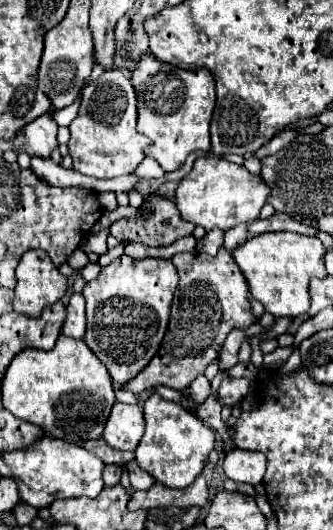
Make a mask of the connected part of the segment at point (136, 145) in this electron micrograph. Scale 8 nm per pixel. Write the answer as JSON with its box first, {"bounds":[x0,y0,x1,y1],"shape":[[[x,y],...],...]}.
{"bounds":[68,70,148,178],"shape":[[[106,70],[98,80],[82,88],[80,112],[72,120],[68,150],[74,170],[92,178],[114,178],[132,174],[144,160],[144,146],[148,138],[136,130],[136,92],[132,80],[120,70]]]}

